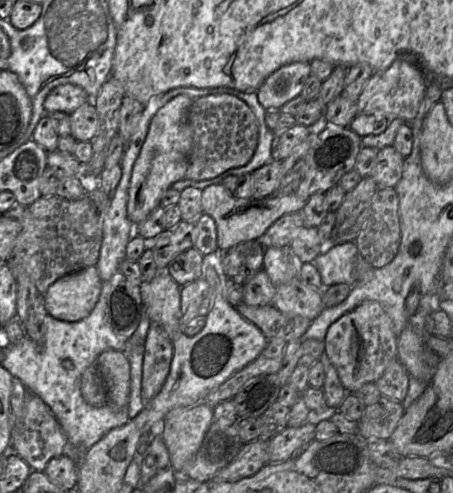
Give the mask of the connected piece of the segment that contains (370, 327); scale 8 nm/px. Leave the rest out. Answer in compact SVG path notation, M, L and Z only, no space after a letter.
M364 301L350 312L341 316L328 329L324 339L325 362L331 363L348 393L354 393L362 385L376 382L388 365L397 359L397 336L391 320L377 301Z

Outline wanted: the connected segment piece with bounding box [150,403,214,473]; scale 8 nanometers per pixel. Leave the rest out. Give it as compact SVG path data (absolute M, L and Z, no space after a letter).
M198 403L172 409L157 427L151 428L150 433L162 437L172 467L176 473L180 473L201 447L213 422L213 409Z

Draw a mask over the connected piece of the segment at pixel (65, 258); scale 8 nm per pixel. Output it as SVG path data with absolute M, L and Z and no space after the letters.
M101 188L85 192L76 200L58 196L40 197L18 219L22 230L4 262L15 280L30 278L38 292L44 295L60 278L95 266L99 259L103 222L110 197Z

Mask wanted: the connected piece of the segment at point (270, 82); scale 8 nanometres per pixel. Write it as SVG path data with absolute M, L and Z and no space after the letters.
M292 62L270 74L256 90L260 104L266 110L279 110L299 96L311 74L310 62Z

